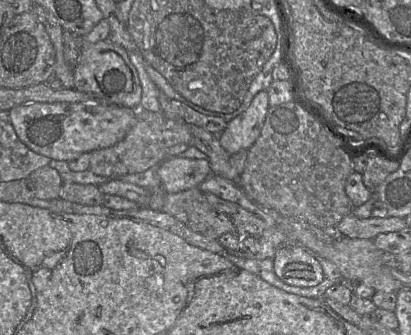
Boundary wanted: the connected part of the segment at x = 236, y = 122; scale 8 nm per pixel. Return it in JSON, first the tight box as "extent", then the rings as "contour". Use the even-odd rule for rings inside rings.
{"extent":[214,91,268,154],"contour":[[[260,91],[243,113],[228,121],[220,134],[214,134],[228,154],[248,150],[254,144],[261,133],[268,109],[268,92]]]}

